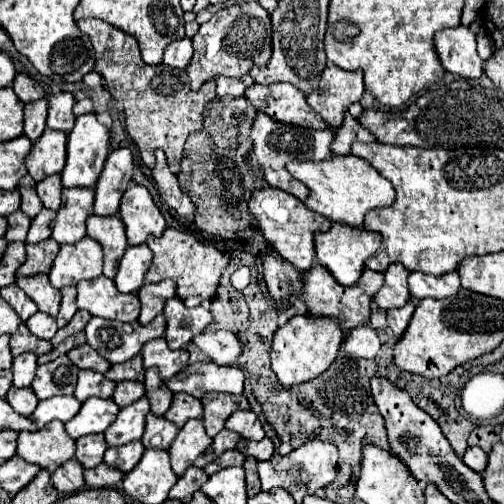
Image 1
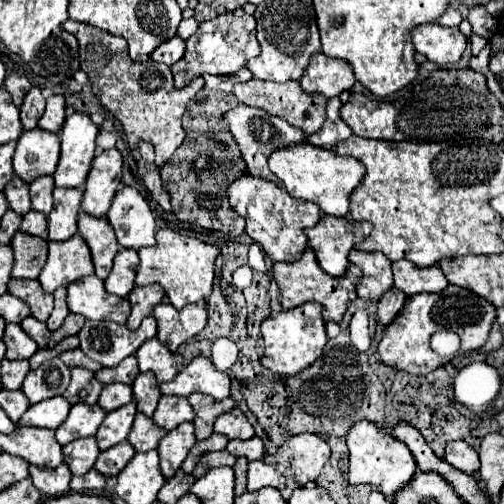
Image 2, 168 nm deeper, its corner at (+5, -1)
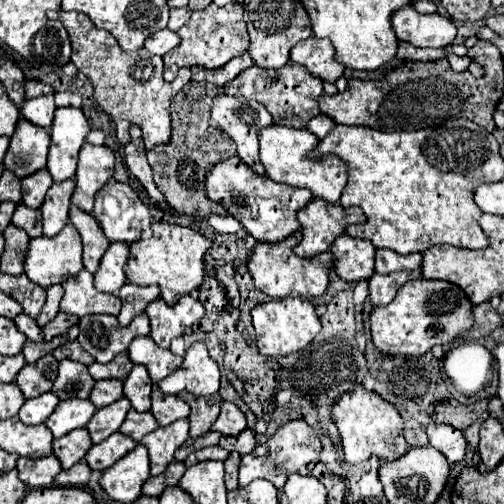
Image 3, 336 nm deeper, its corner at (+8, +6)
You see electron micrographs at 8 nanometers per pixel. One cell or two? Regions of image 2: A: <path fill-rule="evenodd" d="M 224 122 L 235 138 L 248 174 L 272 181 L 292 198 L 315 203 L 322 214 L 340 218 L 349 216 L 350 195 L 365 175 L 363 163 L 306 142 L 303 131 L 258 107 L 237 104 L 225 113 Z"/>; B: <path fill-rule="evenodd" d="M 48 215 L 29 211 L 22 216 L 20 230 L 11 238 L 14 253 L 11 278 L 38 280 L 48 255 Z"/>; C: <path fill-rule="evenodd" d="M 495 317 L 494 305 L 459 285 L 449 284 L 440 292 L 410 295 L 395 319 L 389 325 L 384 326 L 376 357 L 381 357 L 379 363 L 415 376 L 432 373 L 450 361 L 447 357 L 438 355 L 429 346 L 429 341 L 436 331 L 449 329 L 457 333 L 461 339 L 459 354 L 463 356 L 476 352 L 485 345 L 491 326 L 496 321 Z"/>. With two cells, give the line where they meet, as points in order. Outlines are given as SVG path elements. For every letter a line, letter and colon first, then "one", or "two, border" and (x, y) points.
A: two, border (306, 142), (290, 144), (275, 149), (267, 157), (267, 165), (270, 172), (284, 187)
B: two, border (20, 230), (34, 235), (47, 240)
C: one

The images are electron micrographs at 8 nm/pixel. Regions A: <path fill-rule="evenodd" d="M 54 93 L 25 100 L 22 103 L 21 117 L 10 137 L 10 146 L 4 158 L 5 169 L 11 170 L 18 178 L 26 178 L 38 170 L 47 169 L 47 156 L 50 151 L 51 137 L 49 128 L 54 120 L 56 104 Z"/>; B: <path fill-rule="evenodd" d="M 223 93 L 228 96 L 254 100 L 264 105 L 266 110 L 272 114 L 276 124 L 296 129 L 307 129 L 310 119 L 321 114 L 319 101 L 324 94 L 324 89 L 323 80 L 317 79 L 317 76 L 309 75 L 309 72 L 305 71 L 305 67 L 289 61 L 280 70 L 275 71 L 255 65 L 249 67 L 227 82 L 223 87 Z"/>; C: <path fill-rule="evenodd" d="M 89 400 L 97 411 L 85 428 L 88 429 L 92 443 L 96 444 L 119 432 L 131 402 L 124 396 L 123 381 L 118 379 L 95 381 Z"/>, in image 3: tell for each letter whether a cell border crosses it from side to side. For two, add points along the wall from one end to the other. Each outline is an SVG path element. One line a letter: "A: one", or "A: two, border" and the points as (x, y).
A: two, border (21, 117), (25, 117), (48, 131)
B: one
C: two, border (124, 396), (110, 403), (97, 409)

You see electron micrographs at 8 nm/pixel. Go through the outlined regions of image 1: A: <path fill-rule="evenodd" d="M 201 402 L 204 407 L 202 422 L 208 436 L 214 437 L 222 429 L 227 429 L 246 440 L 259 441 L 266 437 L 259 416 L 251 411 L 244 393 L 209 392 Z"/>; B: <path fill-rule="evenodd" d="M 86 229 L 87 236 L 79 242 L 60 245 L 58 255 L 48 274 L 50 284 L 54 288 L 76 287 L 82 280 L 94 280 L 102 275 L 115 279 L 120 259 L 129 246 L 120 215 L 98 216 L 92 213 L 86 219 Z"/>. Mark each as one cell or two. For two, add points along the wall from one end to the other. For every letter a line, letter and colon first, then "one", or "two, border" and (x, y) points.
A: two, border (250, 410), (237, 409), (225, 421), (225, 428)
B: two, border (87, 235), (95, 239), (102, 248), (103, 274)

